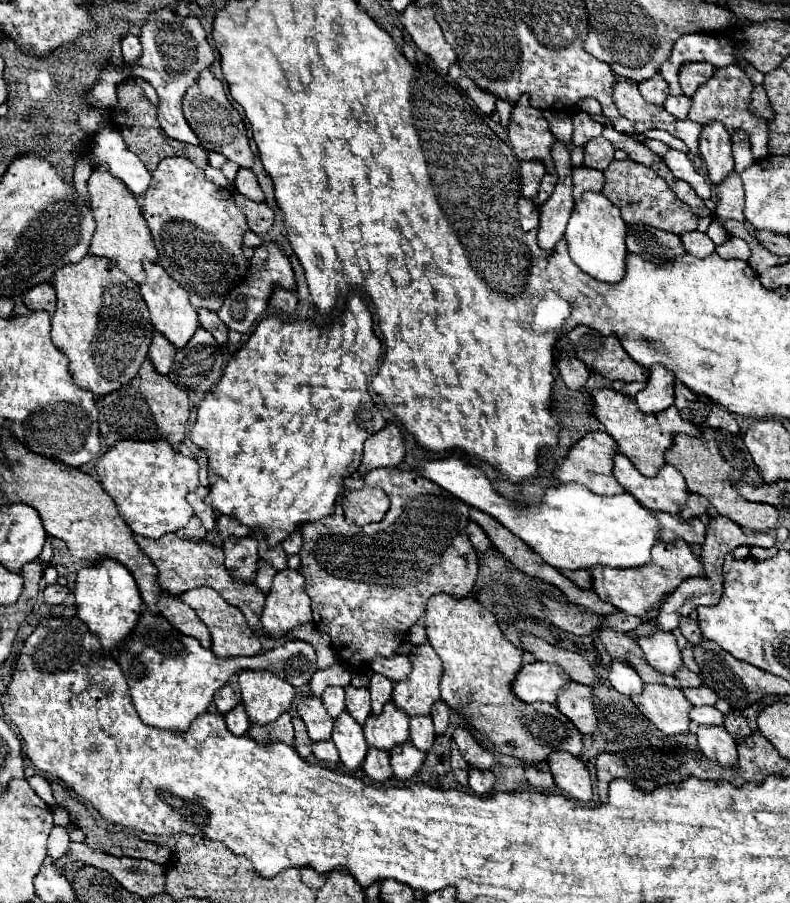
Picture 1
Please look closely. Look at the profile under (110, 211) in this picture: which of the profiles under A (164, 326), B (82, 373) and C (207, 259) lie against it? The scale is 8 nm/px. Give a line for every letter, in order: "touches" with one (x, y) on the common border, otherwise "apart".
A: touches (144, 269)
B: touches (115, 266)
C: touches (148, 228)

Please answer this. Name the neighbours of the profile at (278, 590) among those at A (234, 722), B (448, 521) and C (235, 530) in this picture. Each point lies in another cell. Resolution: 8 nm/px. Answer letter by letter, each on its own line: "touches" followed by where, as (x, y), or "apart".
A: apart
B: touches (307, 594)
C: apart

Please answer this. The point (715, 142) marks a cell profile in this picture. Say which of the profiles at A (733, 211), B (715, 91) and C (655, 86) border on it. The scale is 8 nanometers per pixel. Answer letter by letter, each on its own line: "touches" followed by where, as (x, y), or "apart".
A: touches (724, 179)
B: touches (722, 126)
C: apart

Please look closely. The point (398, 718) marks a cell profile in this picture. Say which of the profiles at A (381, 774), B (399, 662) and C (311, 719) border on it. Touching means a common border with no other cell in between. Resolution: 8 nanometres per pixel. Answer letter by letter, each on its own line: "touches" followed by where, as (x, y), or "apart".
A: touches (379, 749)
B: apart
C: apart

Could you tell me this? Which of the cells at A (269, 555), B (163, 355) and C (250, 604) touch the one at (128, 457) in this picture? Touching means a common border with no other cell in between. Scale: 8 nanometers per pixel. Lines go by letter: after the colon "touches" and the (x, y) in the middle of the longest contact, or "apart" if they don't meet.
A: apart
B: apart
C: touches (154, 538)

